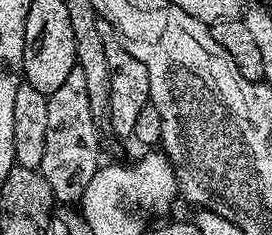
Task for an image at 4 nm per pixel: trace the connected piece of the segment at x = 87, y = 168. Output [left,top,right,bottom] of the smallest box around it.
[39,64,99,203]

